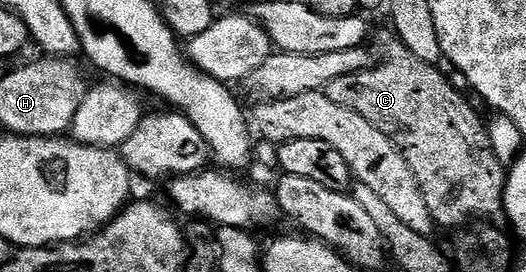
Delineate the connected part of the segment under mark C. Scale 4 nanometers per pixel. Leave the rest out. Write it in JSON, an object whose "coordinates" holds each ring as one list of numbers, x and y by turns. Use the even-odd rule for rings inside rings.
{"coordinates":[[391,38,386,47,386,56,372,69,352,73,348,77,336,77,332,85,324,89,324,93,336,105,347,107,350,111,360,113,364,121,372,121,384,137,388,137,398,147,398,152,408,161,408,169,416,177,420,185,420,193,424,193,424,202,428,204,428,213,432,213,435,224,439,228,454,227,462,229,471,222,475,215,478,221,494,221,497,215,503,214,504,193,506,192,507,168,502,168,498,155,494,152,494,143,478,116,478,111,438,72,433,63,420,61,398,38]]}

